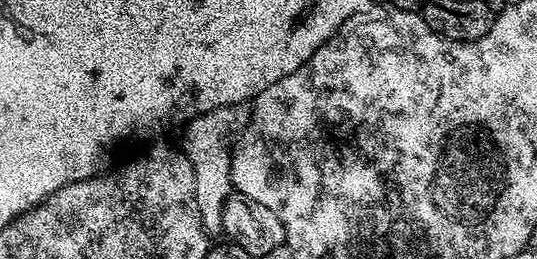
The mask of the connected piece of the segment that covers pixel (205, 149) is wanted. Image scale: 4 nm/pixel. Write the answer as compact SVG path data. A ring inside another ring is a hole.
M227 105L214 111L206 111L183 126L184 142L182 148L194 167L194 195L198 203L200 218L204 230L210 235L216 235L222 229L222 211L232 188L232 153L231 142L248 125L252 117L252 105ZM233 136L233 137L232 137ZM232 137L232 138L231 138Z

